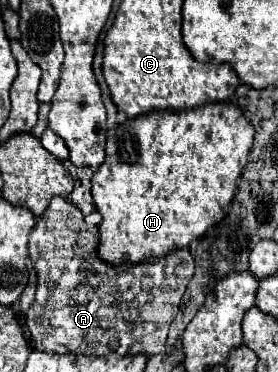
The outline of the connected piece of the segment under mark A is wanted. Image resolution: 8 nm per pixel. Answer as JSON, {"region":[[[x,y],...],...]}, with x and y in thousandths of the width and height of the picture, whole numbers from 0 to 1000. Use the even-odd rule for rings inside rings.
{"region":[[[191,532],[169,570],[133,591],[104,640],[104,688],[133,726],[133,790],[97,839],[97,882],[133,941],[176,952],[565,952],[594,941],[594,909],[615,866],[543,866],[543,763],[550,699],[493,715],[399,715],[349,688],[356,613],[299,591],[299,575],[234,532]]]}

